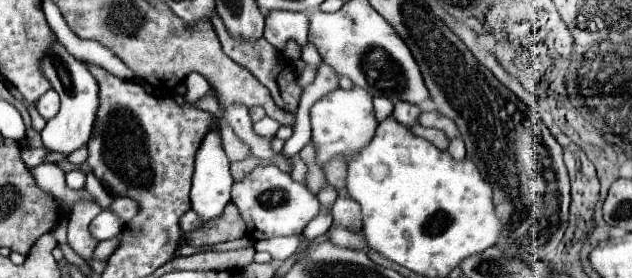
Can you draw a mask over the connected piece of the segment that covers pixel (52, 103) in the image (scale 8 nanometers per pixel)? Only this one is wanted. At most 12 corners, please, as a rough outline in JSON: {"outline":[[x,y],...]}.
{"outline":[[46,91],[36,109],[44,119],[50,119],[60,109],[56,91]]}

